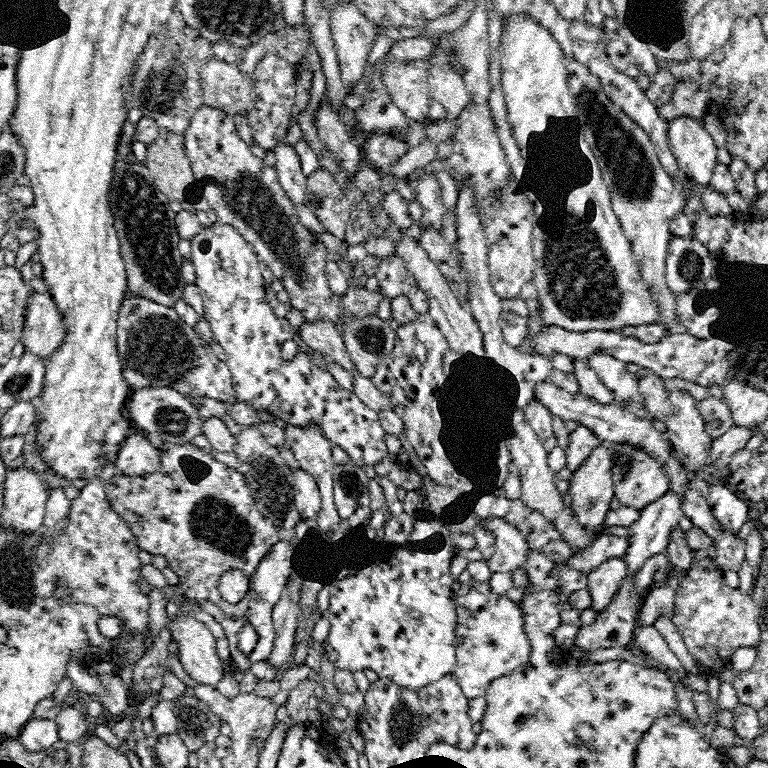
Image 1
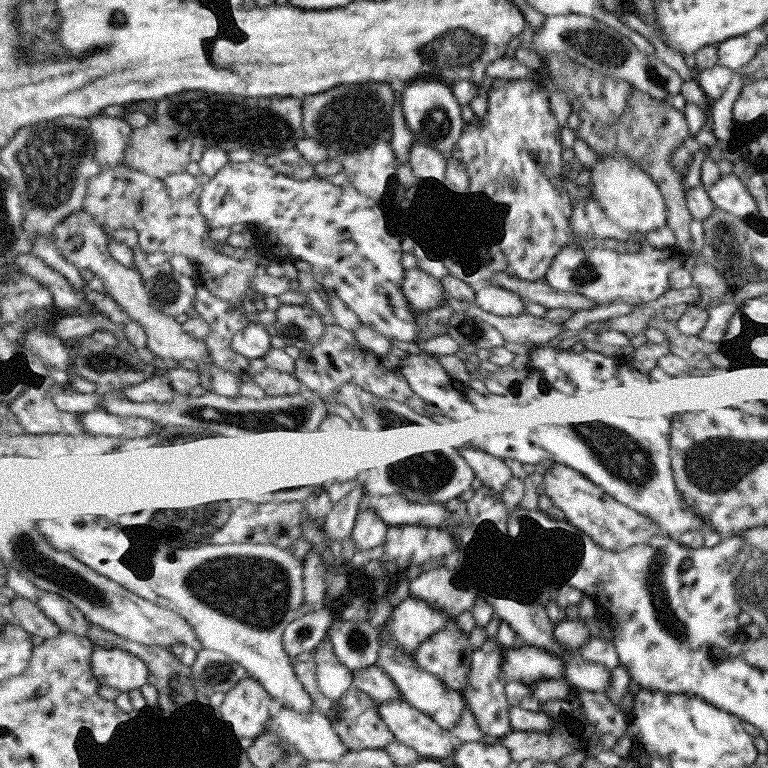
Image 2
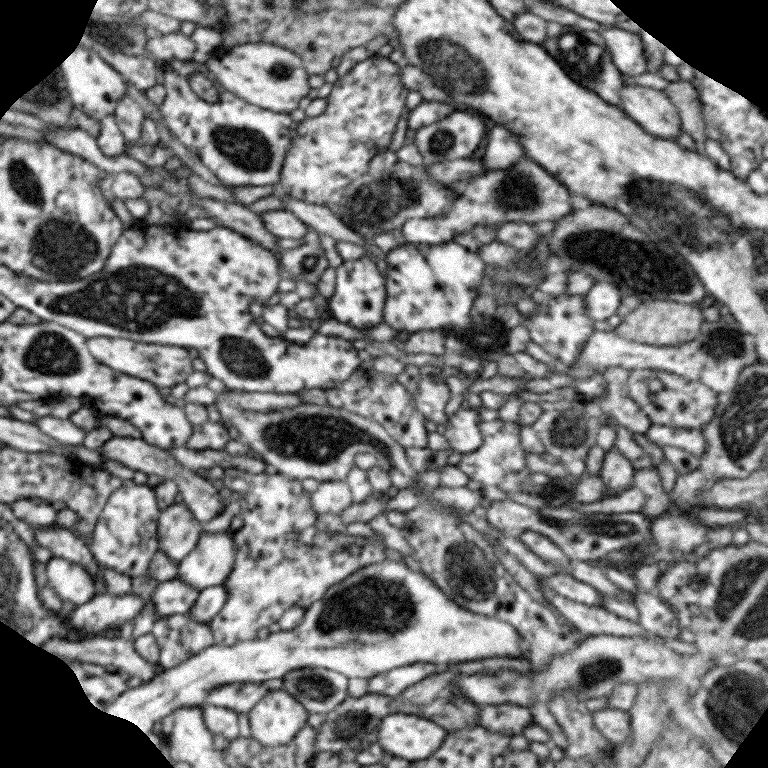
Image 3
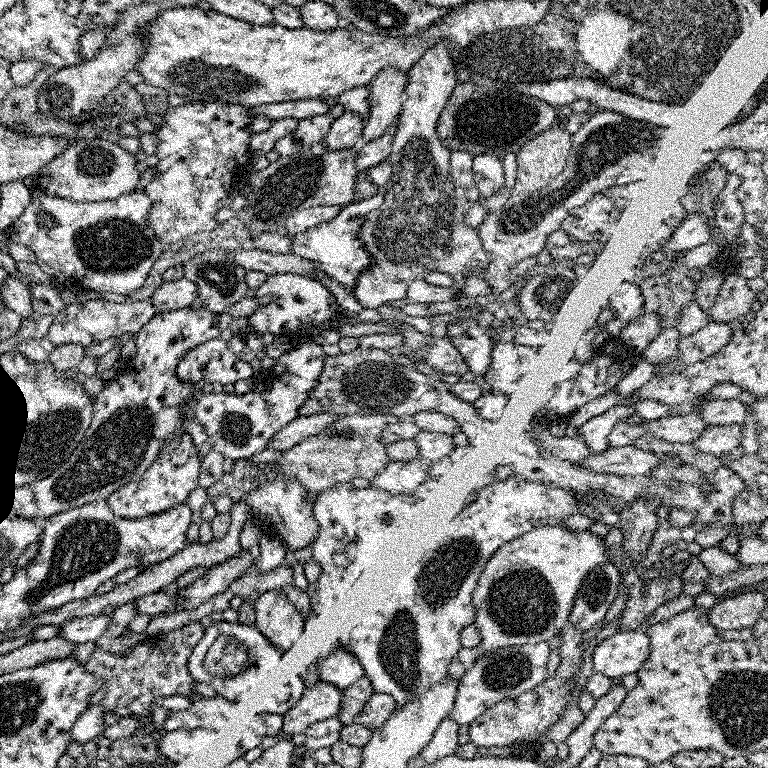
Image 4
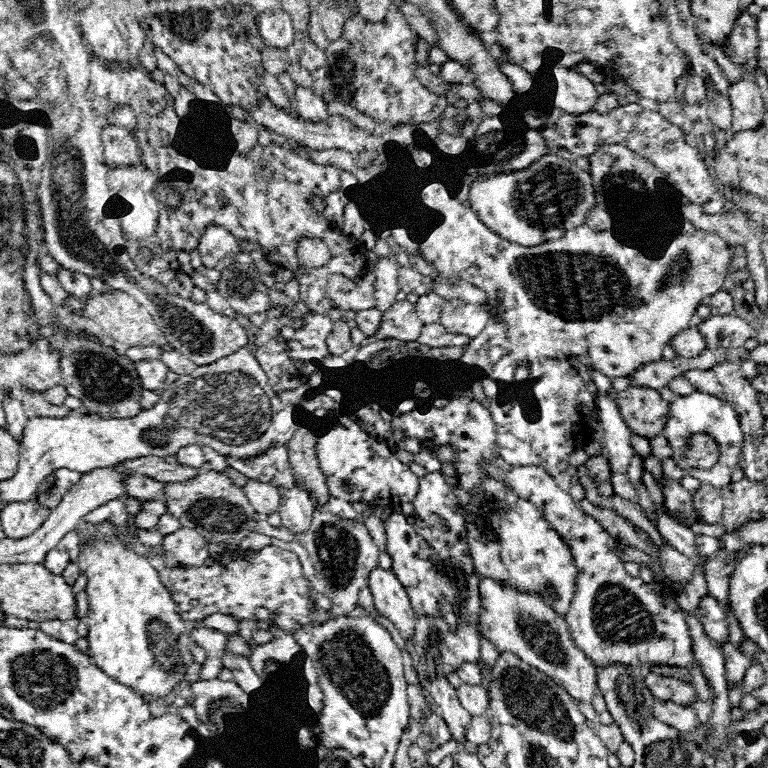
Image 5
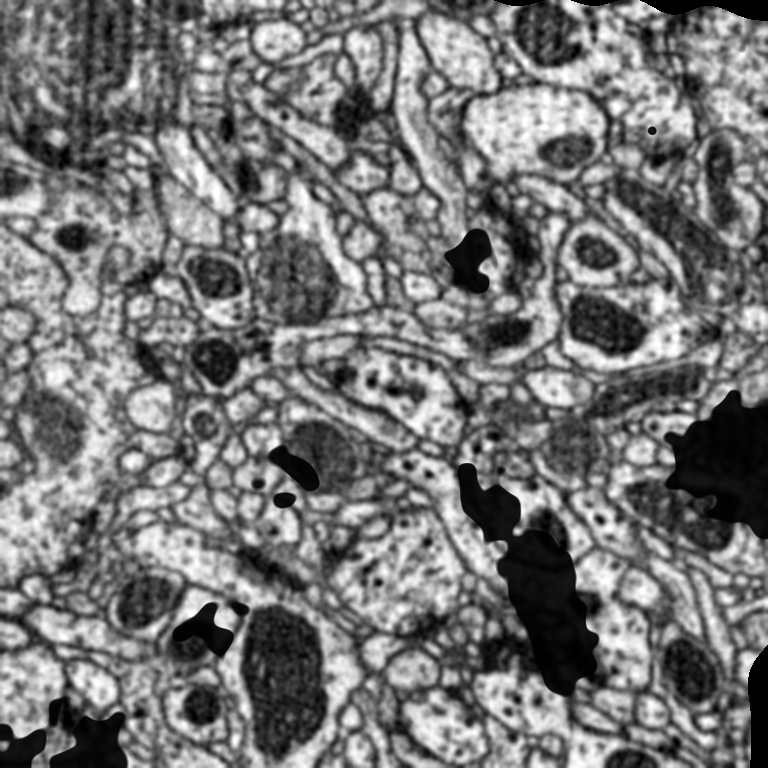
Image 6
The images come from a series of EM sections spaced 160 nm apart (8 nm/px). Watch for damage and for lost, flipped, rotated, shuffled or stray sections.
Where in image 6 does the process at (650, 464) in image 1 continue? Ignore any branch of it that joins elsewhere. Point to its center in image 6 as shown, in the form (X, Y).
(412, 670)

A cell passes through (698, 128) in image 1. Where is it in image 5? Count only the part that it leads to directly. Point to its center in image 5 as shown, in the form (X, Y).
(569, 91)

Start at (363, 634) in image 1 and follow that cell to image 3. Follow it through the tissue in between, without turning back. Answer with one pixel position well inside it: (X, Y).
(191, 297)

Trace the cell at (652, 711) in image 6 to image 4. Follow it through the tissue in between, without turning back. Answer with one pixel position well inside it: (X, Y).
(89, 629)

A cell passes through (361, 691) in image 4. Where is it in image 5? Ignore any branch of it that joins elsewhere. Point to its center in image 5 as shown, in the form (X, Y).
(732, 332)

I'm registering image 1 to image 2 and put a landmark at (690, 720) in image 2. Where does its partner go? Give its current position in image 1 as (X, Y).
(672, 759)

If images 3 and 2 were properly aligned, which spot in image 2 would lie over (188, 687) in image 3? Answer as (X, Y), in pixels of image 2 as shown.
(335, 750)

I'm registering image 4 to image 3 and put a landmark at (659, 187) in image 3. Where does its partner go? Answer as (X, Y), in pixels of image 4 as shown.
(470, 49)

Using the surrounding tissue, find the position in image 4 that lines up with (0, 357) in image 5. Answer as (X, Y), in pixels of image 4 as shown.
(528, 22)

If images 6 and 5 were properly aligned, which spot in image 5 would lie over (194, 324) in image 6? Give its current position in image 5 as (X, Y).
(242, 312)

